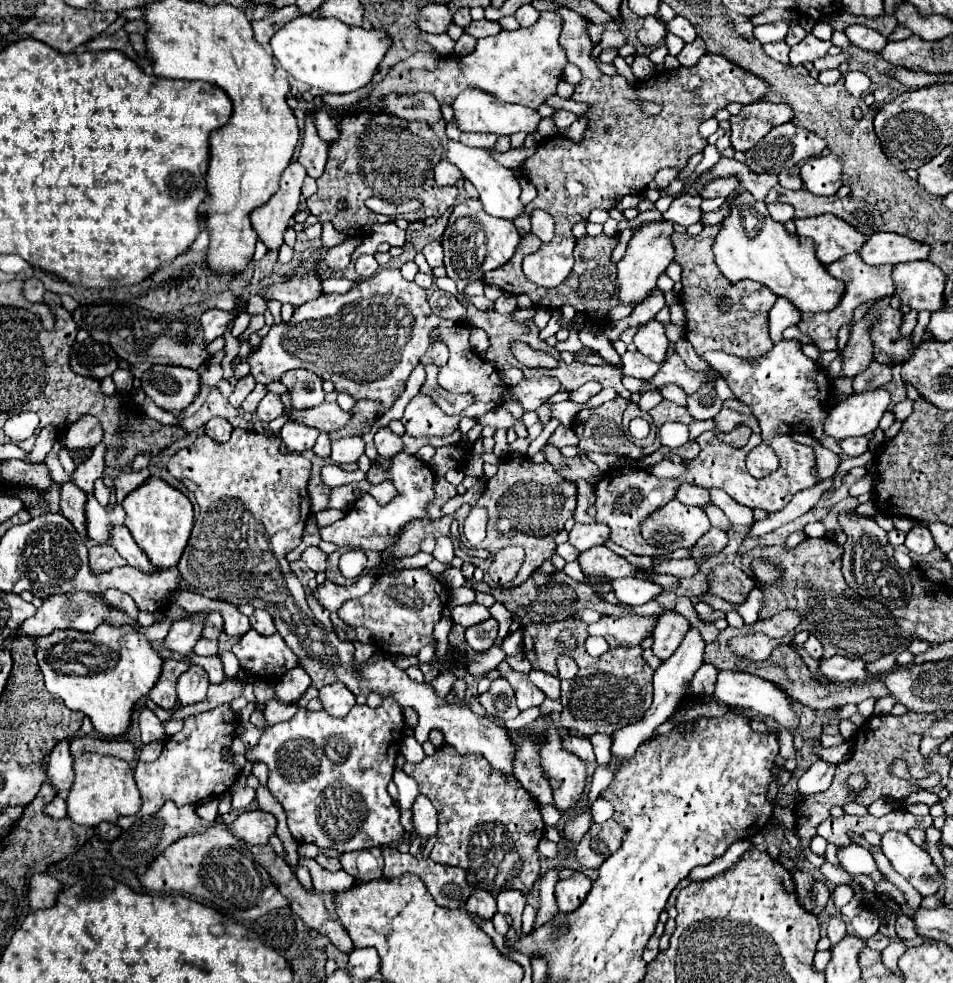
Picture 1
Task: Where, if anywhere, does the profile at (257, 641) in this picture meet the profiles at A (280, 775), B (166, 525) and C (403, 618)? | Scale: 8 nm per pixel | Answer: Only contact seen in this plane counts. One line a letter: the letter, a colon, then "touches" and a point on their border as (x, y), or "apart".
A: apart
B: apart
C: apart

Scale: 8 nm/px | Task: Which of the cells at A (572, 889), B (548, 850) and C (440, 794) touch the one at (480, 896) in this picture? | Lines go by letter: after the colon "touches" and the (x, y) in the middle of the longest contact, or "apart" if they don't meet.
A: apart
B: apart
C: touches (486, 891)

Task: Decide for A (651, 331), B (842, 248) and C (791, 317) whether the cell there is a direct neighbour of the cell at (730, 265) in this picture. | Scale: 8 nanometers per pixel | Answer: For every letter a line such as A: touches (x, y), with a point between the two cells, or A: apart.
A: apart
B: touches (814, 247)
C: touches (790, 303)

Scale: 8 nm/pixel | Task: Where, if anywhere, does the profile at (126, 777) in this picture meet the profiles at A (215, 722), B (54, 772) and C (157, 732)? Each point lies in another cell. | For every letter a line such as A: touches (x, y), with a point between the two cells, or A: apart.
A: touches (140, 799)
B: touches (73, 779)
C: apart

